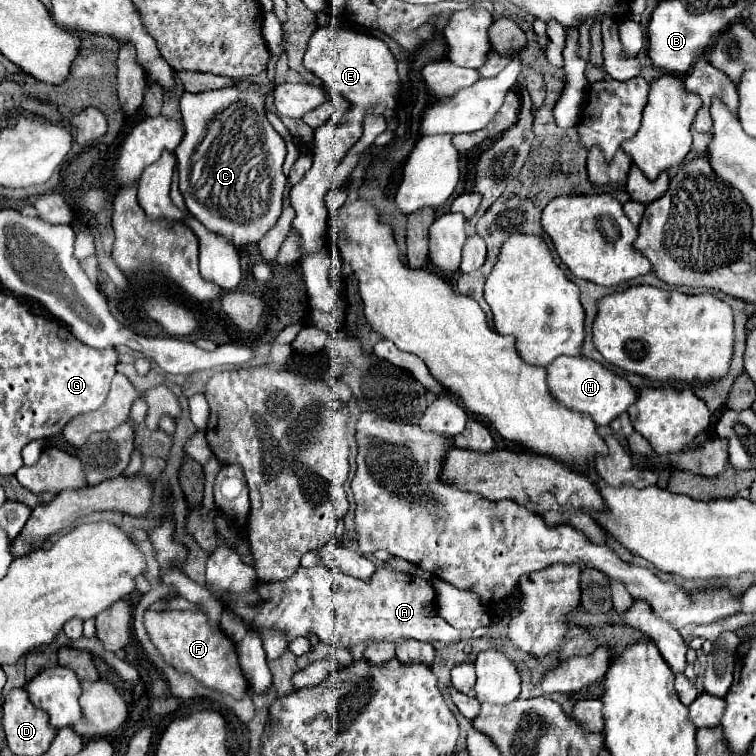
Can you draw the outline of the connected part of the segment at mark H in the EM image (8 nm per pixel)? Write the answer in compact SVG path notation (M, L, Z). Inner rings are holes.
M566 355L558 357L552 361L550 367L546 367L546 371L548 371L550 393L556 399L560 399L560 403L564 403L566 407L588 413L592 421L600 427L610 425L610 421L614 421L618 415L628 411L628 407L634 405L634 401L638 399L636 391L626 379L618 377L610 369L586 357L566 357Z

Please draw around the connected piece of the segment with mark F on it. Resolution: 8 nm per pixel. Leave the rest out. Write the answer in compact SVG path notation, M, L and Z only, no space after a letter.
M154 603L144 613L144 627L150 643L158 649L162 659L168 665L172 665L176 671L188 673L204 687L226 693L234 699L242 699L248 693L250 685L238 665L234 643L224 635L224 631L212 625L204 613L194 613L194 611L160 613L156 611L156 603Z

